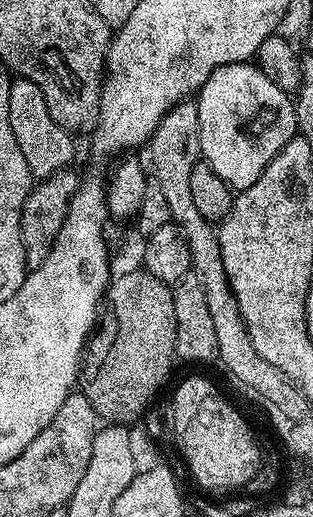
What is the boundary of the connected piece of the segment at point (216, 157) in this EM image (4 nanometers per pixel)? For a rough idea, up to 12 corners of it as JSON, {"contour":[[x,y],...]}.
{"contour":[[250,61],[196,100],[201,156],[234,191],[297,136],[292,95]]}

